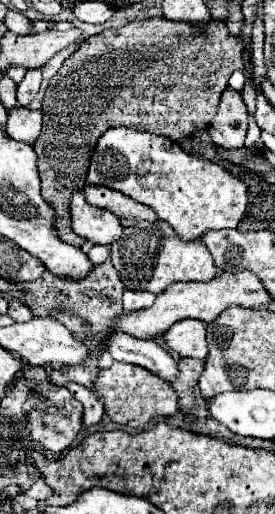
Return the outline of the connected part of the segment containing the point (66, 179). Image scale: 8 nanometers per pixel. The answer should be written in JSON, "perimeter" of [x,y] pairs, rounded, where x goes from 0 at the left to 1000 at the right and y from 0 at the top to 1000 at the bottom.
{"perimeter":[[[567,31],[516,43],[473,43],[444,54],[378,58],[327,70],[291,86],[291,93],[233,117],[225,132],[182,156],[160,183],[160,245],[131,268],[124,292],[138,300],[138,335],[153,354],[153,385],[196,405],[204,428],[196,444],[218,467],[262,479],[305,479],[305,463],[262,451],[255,440],[255,381],[262,374],[313,362],[313,335],[327,319],[335,292],[356,268],[415,245],[458,245],[516,257],[553,257],[611,265],[647,276],[669,265],[698,265],[749,249],[793,214],[800,183],[829,163],[851,136],[880,136],[880,78],[844,70],[815,39],[771,35],[749,54],[698,51],[691,43],[633,43],[596,31]]]}

